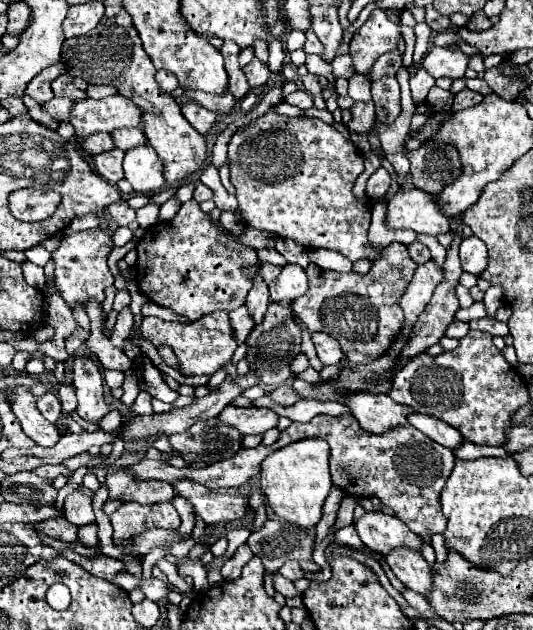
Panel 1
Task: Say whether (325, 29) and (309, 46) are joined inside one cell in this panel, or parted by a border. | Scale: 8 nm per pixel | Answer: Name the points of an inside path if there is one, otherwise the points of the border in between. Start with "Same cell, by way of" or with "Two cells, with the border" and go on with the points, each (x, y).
Two cells, with the border (311, 28), (313, 29), (313, 32), (316, 34), (316, 37), (318, 37), (318, 39), (322, 42), (323, 45), (323, 51), (319, 54), (319, 56)

